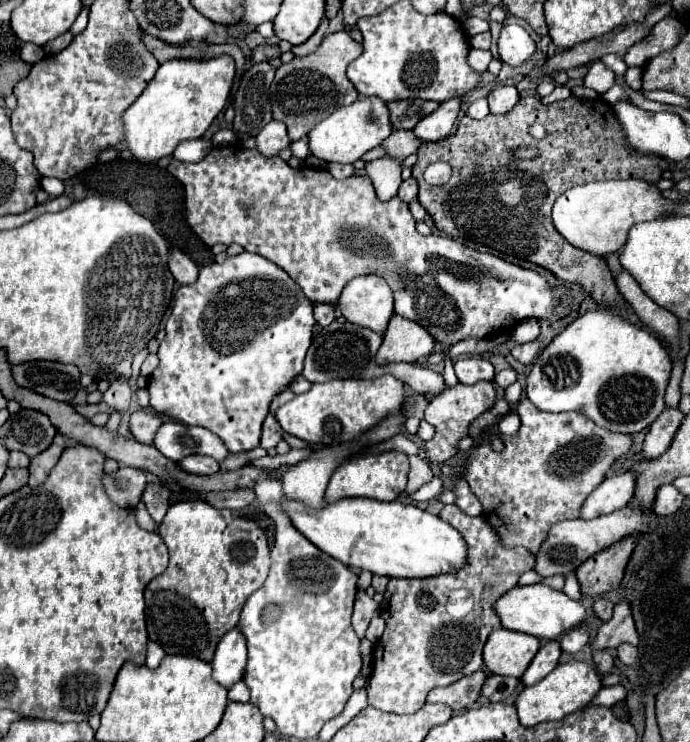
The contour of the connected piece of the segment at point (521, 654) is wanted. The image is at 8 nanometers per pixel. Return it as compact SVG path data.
M496 628L484 646L484 666L492 674L522 678L538 648L540 642L534 636Z

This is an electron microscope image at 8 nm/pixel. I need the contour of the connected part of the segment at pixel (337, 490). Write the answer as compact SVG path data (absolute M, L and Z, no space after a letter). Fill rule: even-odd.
M388 450L380 454L368 454L368 456L346 460L330 478L330 484L326 488L326 502L332 504L350 496L352 498L362 496L362 498L372 498L372 500L382 500L382 502L396 500L406 490L408 470L410 470L408 454L400 450Z

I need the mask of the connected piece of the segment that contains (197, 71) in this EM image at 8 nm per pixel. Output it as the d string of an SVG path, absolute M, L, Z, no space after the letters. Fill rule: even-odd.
M220 54L216 58L172 58L160 64L156 76L126 110L124 142L140 162L156 162L172 156L184 140L200 138L212 120L222 112L234 80L234 58Z

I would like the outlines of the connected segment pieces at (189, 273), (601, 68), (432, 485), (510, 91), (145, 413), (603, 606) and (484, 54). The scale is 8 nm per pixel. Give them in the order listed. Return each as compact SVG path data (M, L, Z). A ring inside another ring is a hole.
M170 248L168 252L168 262L170 262L170 272L178 284L192 284L198 278L198 266L180 250Z
M596 60L590 66L590 70L588 70L586 78L584 78L584 86L592 88L598 94L604 94L604 92L608 92L614 86L614 72L610 68L606 68L604 62Z
M432 478L430 482L426 482L424 486L420 486L414 494L410 494L408 498L414 502L422 502L422 500L432 500L434 496L438 496L442 492L442 480L440 478Z
M498 86L488 94L488 104L492 114L506 114L510 112L520 100L516 86Z
M140 408L130 416L130 430L134 438L142 444L152 444L152 438L160 426L162 426L162 418L150 410Z
M596 598L596 602L594 602L594 612L596 612L596 616L602 620L602 622L606 622L606 620L610 620L610 616L612 616L612 602L610 600L606 600L606 598Z
M472 48L470 54L468 54L468 64L474 72L484 72L486 66L490 64L490 60L492 60L490 50L474 50Z

